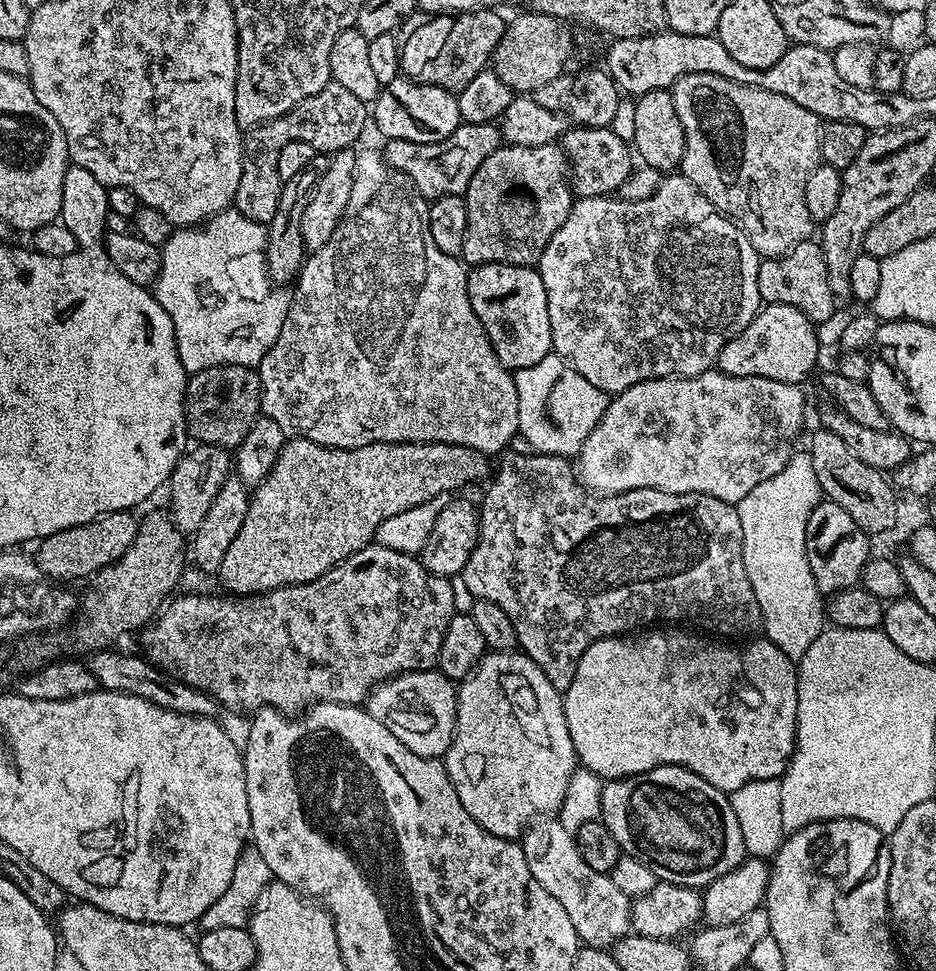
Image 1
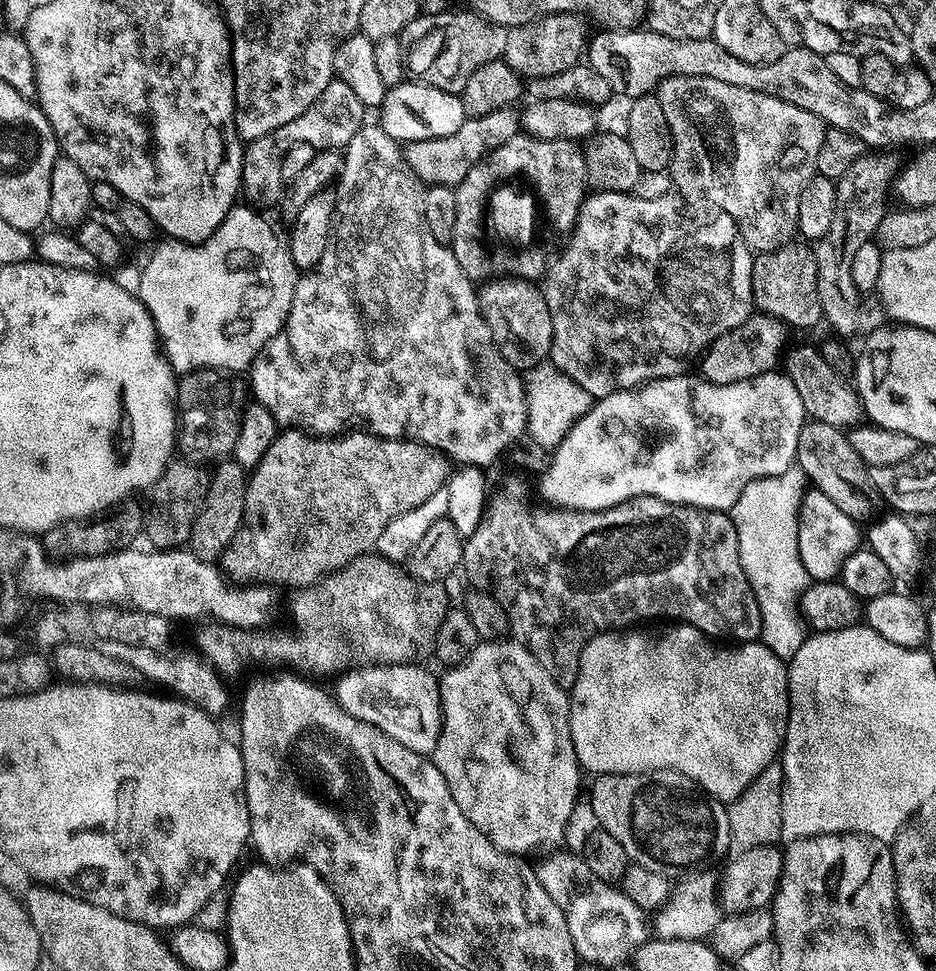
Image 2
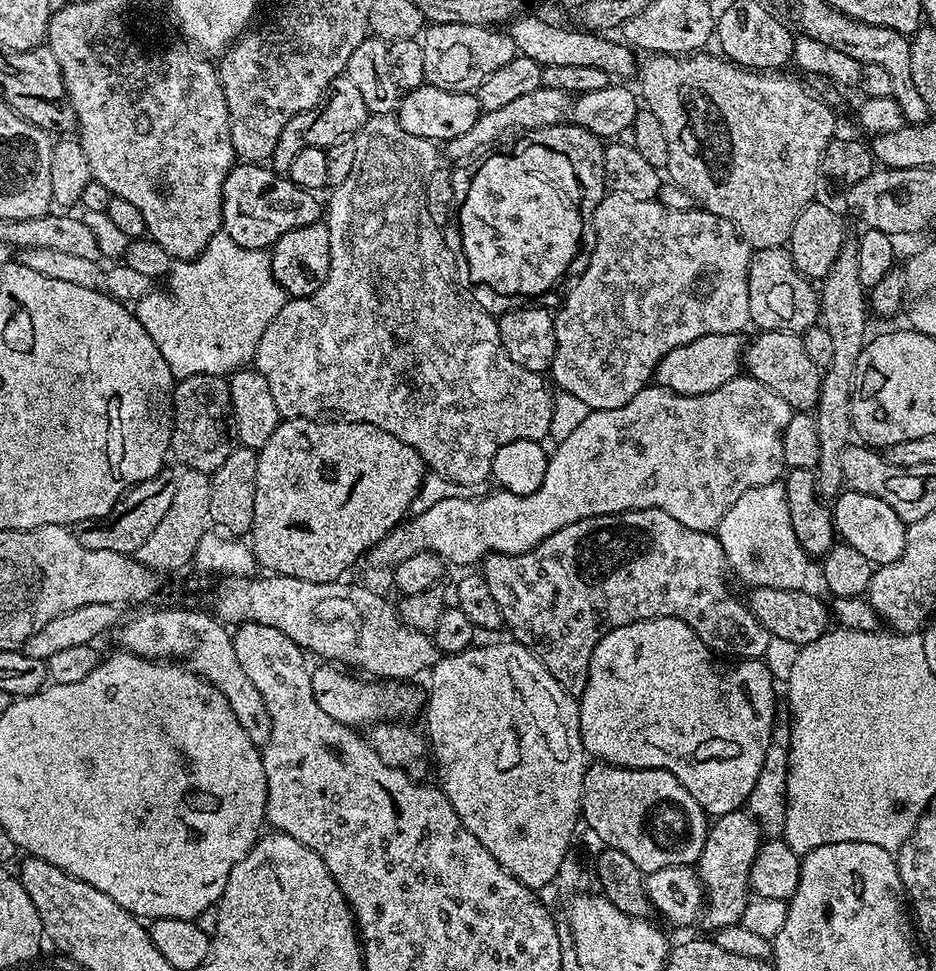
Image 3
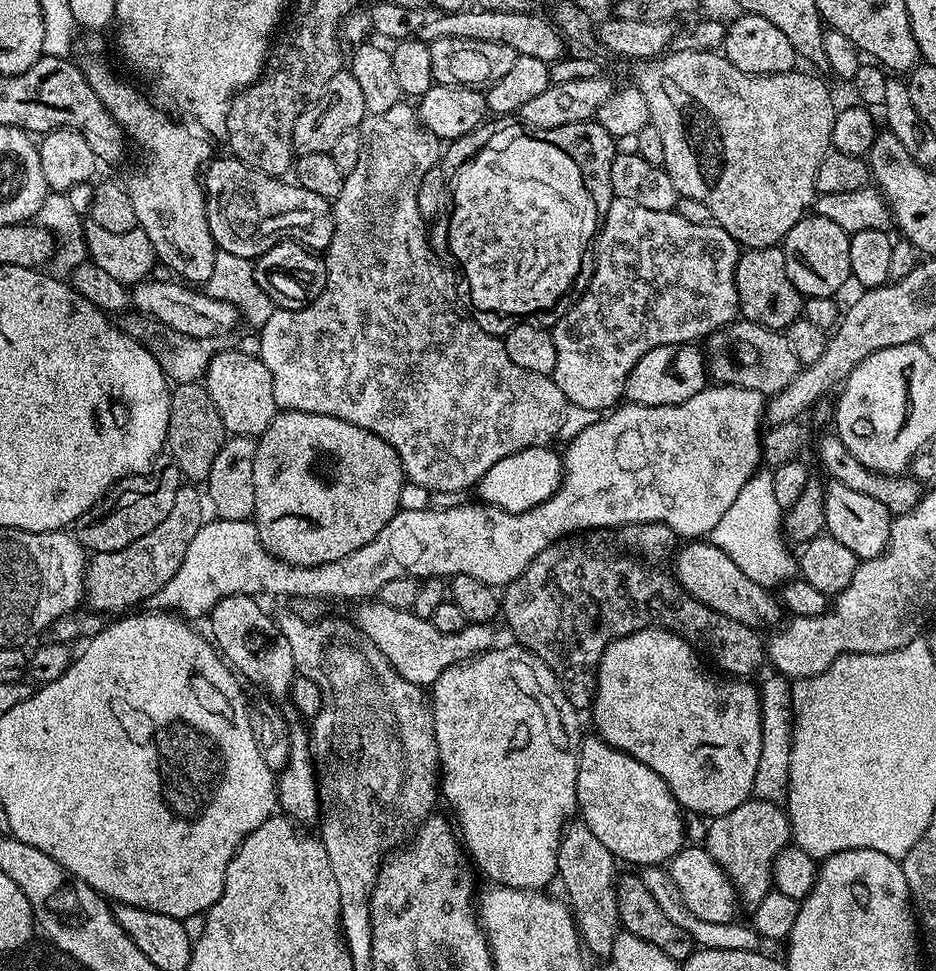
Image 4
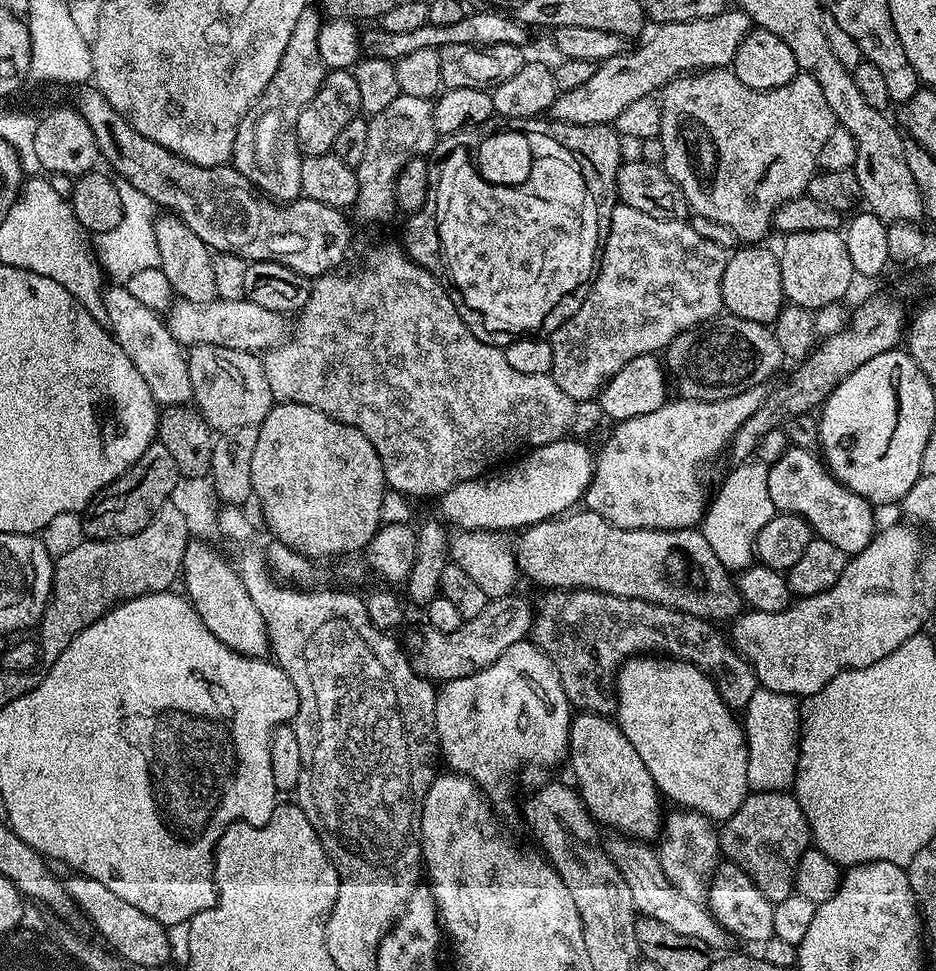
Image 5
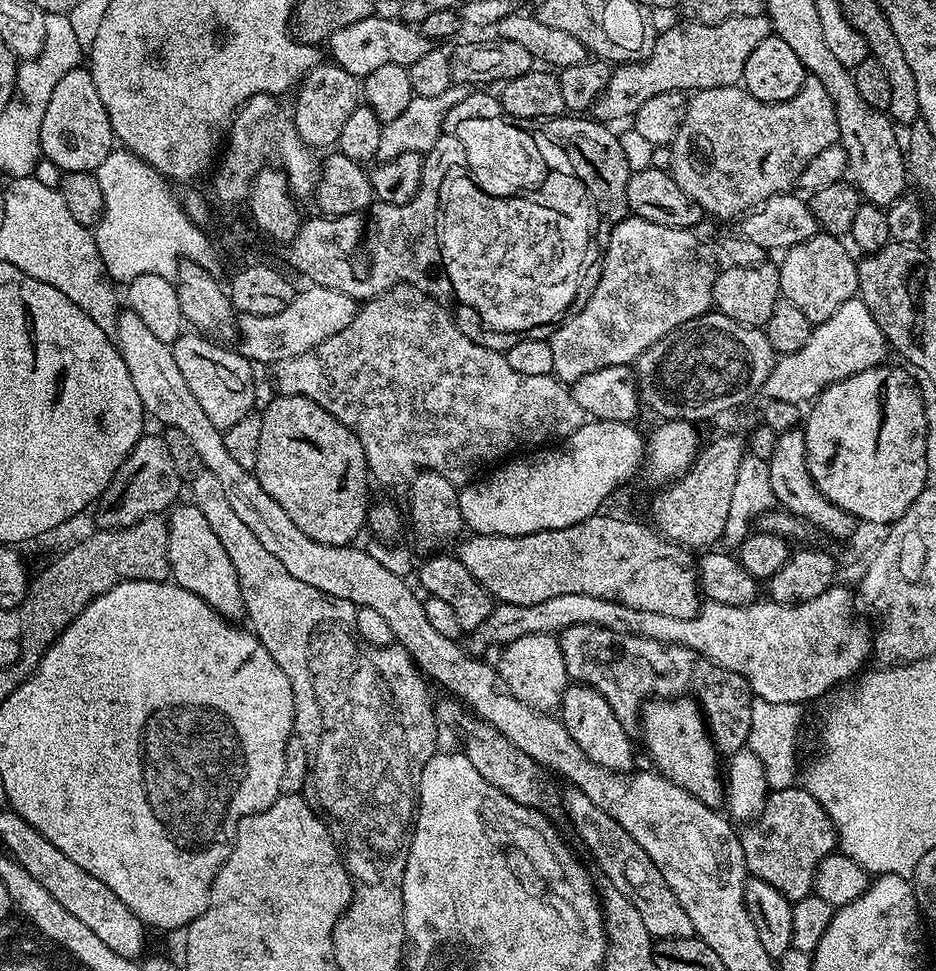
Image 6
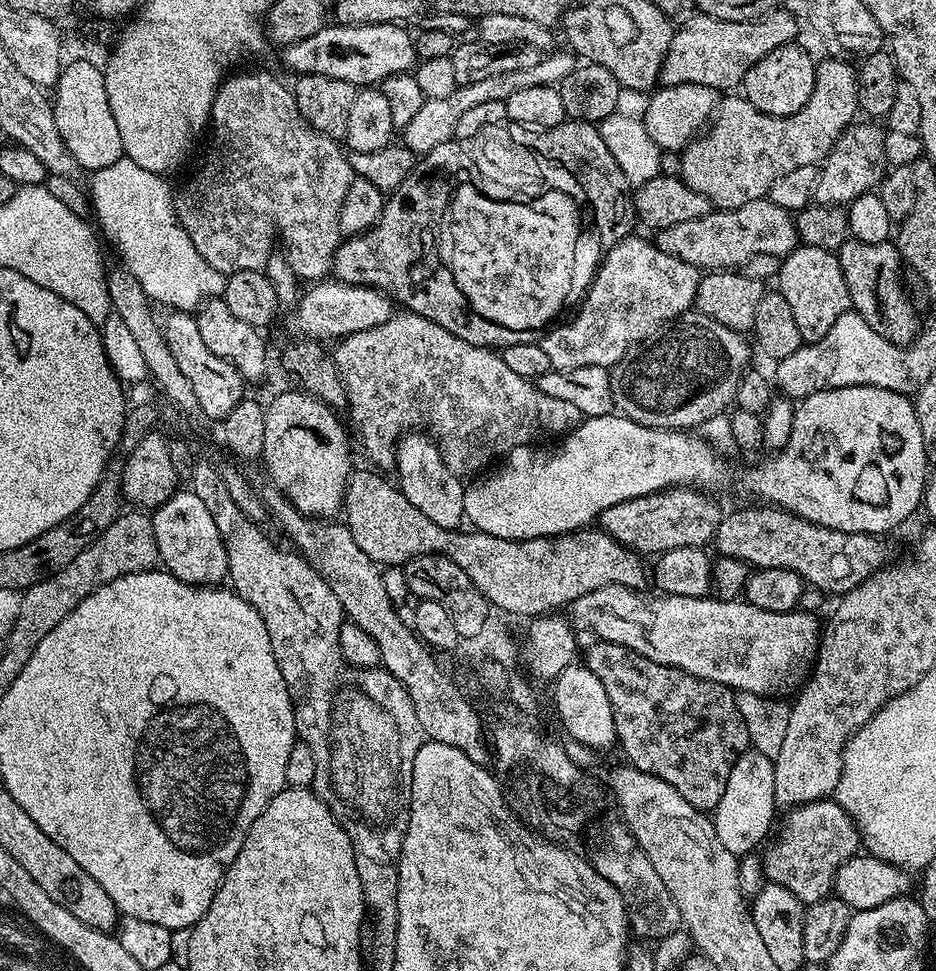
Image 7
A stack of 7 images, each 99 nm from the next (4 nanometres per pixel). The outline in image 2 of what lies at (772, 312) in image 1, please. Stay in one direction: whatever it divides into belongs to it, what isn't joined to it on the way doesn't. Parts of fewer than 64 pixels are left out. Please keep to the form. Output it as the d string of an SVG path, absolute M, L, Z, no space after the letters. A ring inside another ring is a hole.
M753 314L746 322L742 322L742 326L722 334L722 338L715 340L705 350L698 361L699 375L712 384L729 384L777 371L779 364L776 363L779 360L781 363L782 357L789 347L788 335L790 335L788 325L783 324L778 318Z

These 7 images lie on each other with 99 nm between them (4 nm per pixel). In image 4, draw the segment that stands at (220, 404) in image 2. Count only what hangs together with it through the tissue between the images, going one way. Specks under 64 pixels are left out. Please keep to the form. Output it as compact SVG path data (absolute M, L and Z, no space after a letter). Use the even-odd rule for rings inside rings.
M203 383L176 384L171 389L168 401L166 448L174 462L178 462L181 477L188 482L207 481L210 466L214 466L214 458L218 458L218 450L224 445L225 439L224 423Z

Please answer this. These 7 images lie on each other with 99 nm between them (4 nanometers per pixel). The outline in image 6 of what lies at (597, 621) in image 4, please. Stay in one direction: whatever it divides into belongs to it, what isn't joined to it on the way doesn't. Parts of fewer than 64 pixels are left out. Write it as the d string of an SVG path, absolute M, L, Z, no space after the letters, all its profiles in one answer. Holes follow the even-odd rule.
M597 624L570 626L559 633L558 639L562 650L562 662L566 662L566 674L569 681L585 684L598 690L598 694L606 698L610 710L614 710L614 715L617 716L618 722L622 722L624 728L632 730L639 725L640 709L653 698L689 696L700 705L704 718L708 721L708 730L716 744L717 753L729 758L747 745L750 734L750 710L754 697L746 678L742 678L742 674L734 674L681 644L663 644L660 640L634 636L630 632L606 630Z

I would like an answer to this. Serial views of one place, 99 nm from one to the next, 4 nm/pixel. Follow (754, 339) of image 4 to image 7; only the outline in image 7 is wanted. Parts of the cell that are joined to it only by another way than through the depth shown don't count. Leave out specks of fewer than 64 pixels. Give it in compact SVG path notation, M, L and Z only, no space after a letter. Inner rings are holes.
M695 310L669 320L645 340L638 341L630 350L626 350L619 362L612 365L610 386L615 411L627 420L633 420L647 428L699 429L701 424L721 415L735 401L740 380L750 368L748 344L744 340L747 339L741 333L730 330L722 326L722 322L714 322L714 318L706 318L706 314Z

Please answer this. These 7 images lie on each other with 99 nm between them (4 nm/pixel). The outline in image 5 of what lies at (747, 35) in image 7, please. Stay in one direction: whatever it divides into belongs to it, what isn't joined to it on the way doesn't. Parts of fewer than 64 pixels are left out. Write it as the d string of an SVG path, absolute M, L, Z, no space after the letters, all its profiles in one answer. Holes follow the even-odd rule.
M726 10L714 18L698 22L662 24L641 48L625 50L614 58L601 60L586 86L559 93L550 109L551 119L560 124L578 126L615 125L618 114L638 102L638 98L659 93L672 80L693 72L708 72L712 68L728 68L742 46L742 38L751 32L752 19L742 11Z

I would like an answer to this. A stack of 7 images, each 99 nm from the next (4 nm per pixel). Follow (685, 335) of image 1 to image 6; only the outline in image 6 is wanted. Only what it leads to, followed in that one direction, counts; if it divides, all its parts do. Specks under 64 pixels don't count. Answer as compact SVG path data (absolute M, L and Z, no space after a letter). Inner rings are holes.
M631 214L614 226L608 242L603 245L602 259L598 264L600 277L588 301L551 329L550 350L554 350L554 375L557 380L571 386L575 380L594 370L619 364L631 365L646 350L650 350L658 338L666 338L666 334L682 326L682 322L690 322L712 308L712 287L718 268L709 249L708 252L704 249L696 234L686 228L658 226Z

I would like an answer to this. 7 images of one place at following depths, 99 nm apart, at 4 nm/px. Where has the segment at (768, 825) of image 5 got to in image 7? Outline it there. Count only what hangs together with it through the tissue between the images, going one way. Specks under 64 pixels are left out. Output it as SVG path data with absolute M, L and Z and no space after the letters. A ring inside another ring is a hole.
M834 798L798 804L783 813L776 841L762 852L764 875L771 883L786 886L794 898L810 905L833 895L838 866L861 851L862 841L856 824Z

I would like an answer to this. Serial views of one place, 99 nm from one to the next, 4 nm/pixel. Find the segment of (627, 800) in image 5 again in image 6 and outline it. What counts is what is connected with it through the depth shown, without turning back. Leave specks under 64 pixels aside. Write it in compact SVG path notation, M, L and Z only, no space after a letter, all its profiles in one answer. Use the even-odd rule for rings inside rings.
M569 683L564 689L564 696L560 699L558 718L566 726L570 738L578 742L579 749L582 750L582 754L586 754L590 762L611 772L628 774L633 771L632 740L628 737L631 736L629 729L624 728L622 722L618 722L614 710L610 710L606 698L602 698L598 690L585 684Z

